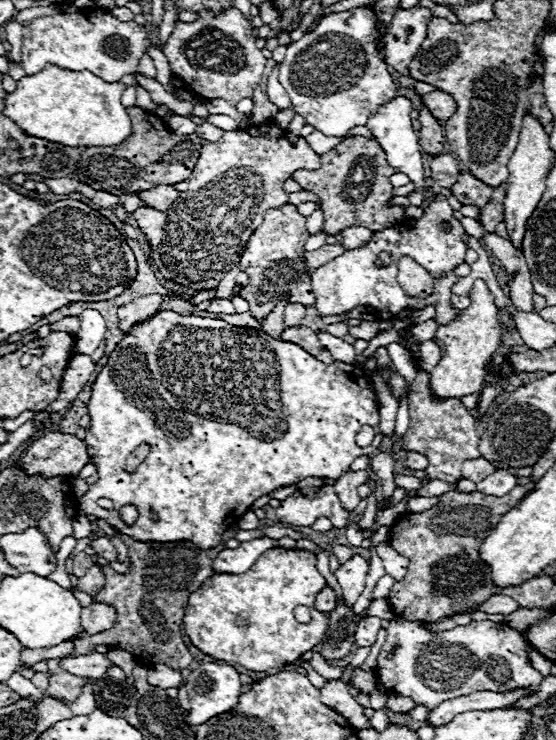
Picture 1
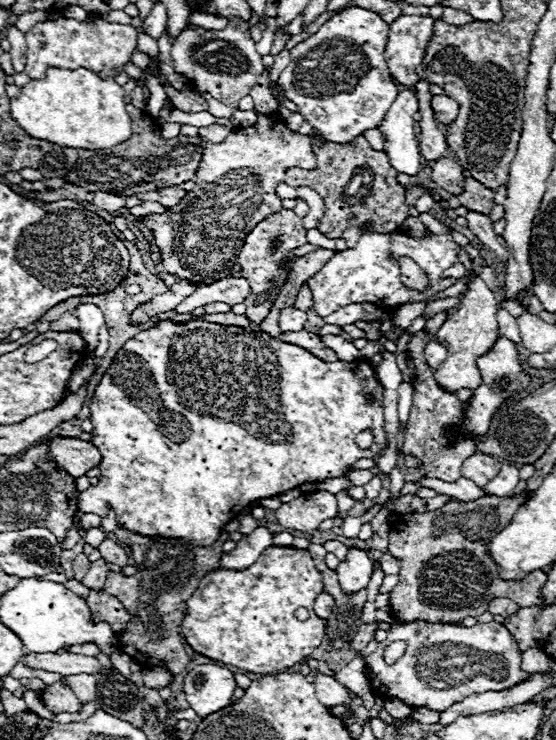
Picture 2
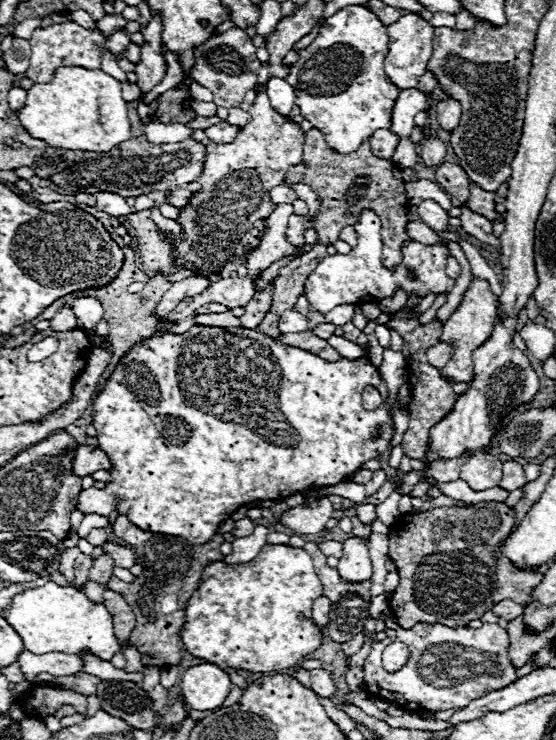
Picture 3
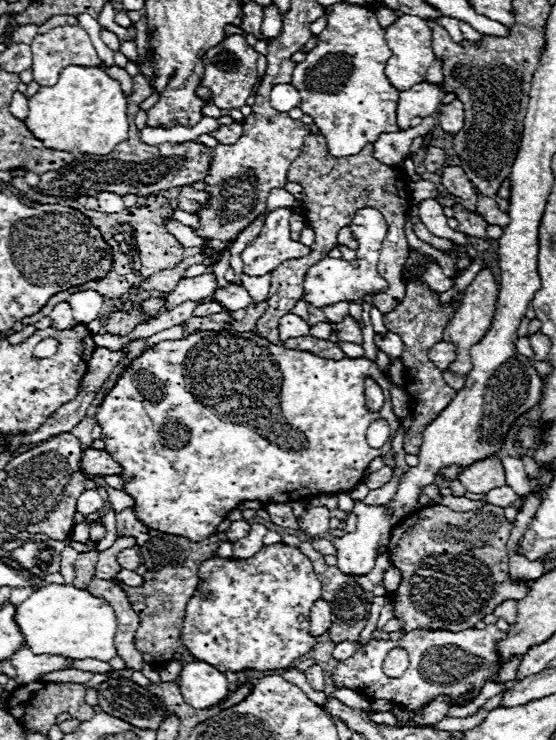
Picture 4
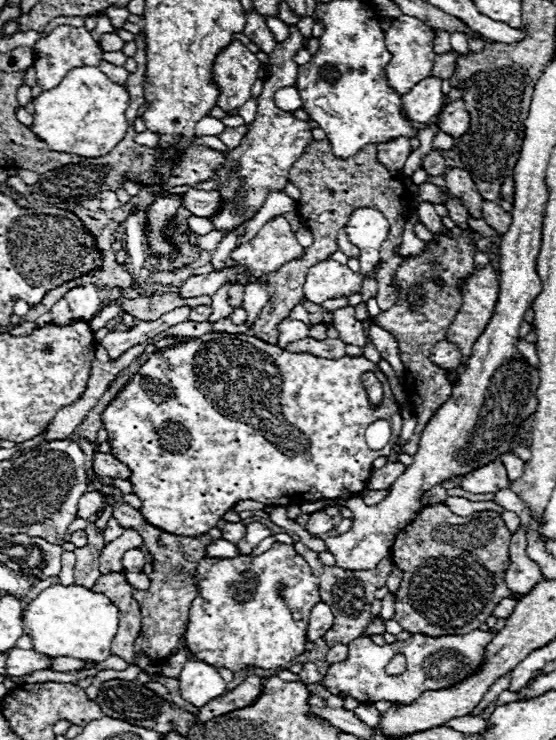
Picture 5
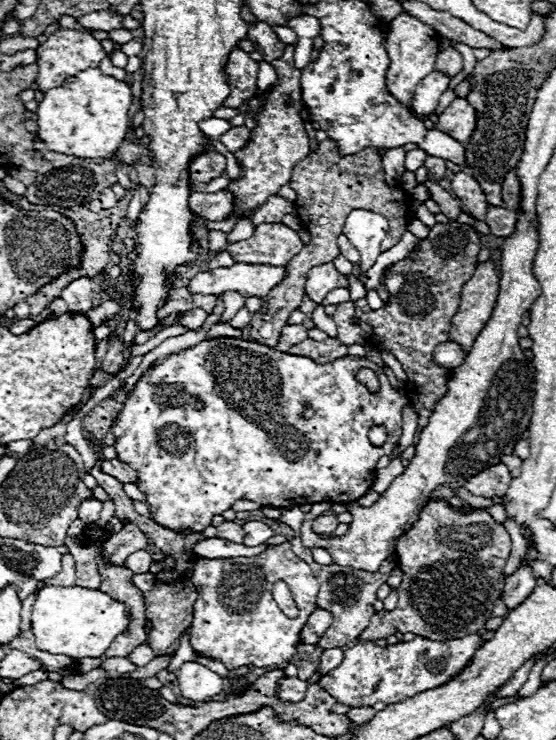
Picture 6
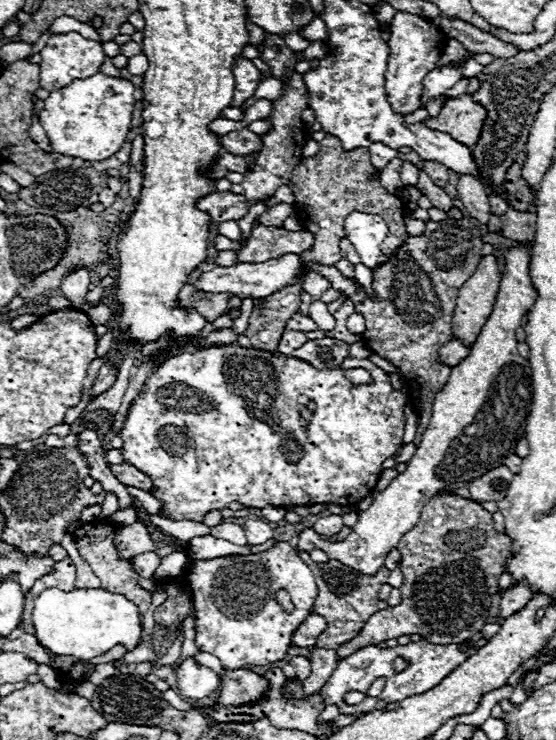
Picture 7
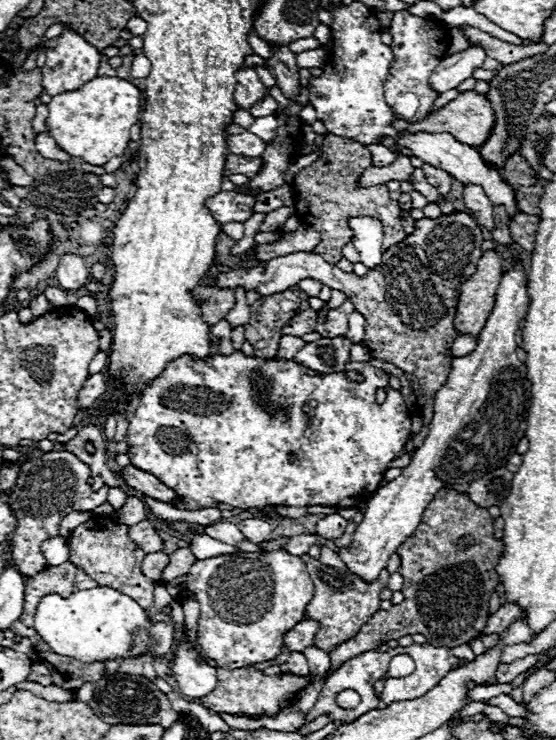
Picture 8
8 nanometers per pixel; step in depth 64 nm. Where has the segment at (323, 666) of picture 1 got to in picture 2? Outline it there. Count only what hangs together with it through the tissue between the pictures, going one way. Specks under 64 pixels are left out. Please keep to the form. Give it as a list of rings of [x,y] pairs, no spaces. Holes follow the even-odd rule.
[[[354,656],[354,660],[344,668],[340,670],[338,674],[334,674],[324,662],[320,662],[318,670],[322,674],[328,674],[328,676],[334,676],[336,680],[340,680],[340,684],[344,684],[352,694],[368,694],[370,692],[370,684],[368,684],[368,674],[366,674],[366,666],[362,662],[360,656]]]

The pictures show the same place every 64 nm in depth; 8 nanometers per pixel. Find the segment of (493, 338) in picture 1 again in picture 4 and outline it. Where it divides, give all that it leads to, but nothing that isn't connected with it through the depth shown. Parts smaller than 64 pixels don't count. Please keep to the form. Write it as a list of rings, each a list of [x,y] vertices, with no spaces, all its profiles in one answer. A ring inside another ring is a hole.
[[[486,268],[486,270],[478,272],[478,276],[468,284],[468,288],[462,294],[462,300],[460,300],[460,306],[458,306],[454,318],[444,328],[444,340],[454,342],[456,348],[458,348],[458,358],[448,370],[454,370],[454,372],[458,372],[462,376],[466,376],[470,372],[470,368],[472,368],[472,364],[470,364],[470,348],[476,342],[480,342],[482,336],[488,332],[490,320],[494,318],[494,310],[496,310],[496,298],[498,298],[498,280],[494,278],[492,270]]]

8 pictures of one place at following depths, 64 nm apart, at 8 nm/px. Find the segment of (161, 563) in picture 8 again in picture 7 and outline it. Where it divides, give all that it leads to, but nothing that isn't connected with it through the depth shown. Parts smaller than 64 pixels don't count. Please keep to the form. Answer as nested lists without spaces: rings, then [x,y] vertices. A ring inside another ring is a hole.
[[[156,552],[138,554],[138,556],[134,556],[134,558],[136,558],[136,560],[134,560],[136,572],[138,572],[140,576],[144,576],[144,578],[152,578],[154,572],[156,572],[156,568],[160,566],[160,560],[162,560]]]

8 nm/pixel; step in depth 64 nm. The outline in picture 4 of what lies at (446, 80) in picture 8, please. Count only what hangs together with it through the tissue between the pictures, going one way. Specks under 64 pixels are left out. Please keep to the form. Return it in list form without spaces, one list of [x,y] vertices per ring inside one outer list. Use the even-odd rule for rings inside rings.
[[[420,82],[416,86],[412,86],[406,92],[400,92],[400,100],[398,100],[398,110],[396,110],[396,118],[398,124],[408,130],[410,128],[410,120],[414,116],[426,118],[430,114],[434,114],[440,106],[440,86],[438,84],[430,84],[430,82]]]

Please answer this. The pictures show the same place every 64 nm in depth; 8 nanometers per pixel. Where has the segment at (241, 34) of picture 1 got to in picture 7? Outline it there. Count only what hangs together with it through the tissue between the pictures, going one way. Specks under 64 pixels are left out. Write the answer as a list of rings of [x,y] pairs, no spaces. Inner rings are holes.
[[[238,58],[234,62],[234,78],[236,78],[236,86],[234,86],[234,98],[232,98],[232,106],[240,108],[248,98],[254,96],[258,82],[260,82],[260,72],[256,70],[256,66],[246,60],[246,58]]]

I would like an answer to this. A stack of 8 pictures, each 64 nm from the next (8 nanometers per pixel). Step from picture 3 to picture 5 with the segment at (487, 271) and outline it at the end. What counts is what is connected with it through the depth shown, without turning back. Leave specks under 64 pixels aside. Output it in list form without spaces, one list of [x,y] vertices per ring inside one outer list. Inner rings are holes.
[[[430,202],[418,204],[416,214],[418,214],[418,220],[420,220],[430,232],[440,232],[440,230],[444,230],[444,226],[442,226],[442,222],[440,222],[440,216],[434,212],[434,208],[432,208]]]

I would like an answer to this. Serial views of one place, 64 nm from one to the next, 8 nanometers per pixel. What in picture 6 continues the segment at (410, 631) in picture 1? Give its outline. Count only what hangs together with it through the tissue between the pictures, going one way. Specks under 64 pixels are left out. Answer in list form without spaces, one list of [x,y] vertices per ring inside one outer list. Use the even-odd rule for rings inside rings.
[[[478,634],[444,642],[416,636],[410,642],[398,642],[386,648],[380,648],[374,642],[356,642],[344,650],[344,660],[320,680],[320,686],[348,708],[374,706],[376,702],[396,704],[448,682],[470,662],[480,646]],[[374,686],[378,686],[378,690],[374,690]]]

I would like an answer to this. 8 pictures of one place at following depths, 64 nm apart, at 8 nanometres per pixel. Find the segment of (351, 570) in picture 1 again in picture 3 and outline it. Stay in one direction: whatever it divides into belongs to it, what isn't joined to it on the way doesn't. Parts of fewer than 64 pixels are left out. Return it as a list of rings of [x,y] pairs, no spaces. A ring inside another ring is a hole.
[[[350,536],[348,540],[342,542],[344,552],[338,562],[338,572],[342,578],[350,582],[360,582],[368,580],[372,576],[372,560],[368,554],[368,538],[360,536]]]

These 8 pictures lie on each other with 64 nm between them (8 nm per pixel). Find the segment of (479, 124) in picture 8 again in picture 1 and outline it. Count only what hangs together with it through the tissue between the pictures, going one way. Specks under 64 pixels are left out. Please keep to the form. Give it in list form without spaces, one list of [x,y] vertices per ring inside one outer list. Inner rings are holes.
[[[430,92],[430,94],[424,94],[424,104],[428,106],[428,110],[432,112],[432,116],[436,116],[438,120],[448,120],[454,116],[456,112],[456,102],[452,96],[448,96],[446,92]]]

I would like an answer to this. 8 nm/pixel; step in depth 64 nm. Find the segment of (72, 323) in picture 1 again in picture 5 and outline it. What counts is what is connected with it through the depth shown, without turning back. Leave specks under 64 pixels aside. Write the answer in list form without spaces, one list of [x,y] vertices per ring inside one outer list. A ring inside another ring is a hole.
[[[64,298],[58,300],[58,302],[52,306],[50,314],[52,314],[52,322],[58,324],[58,326],[64,326],[64,324],[70,324],[70,322],[72,322],[72,312],[70,312],[70,308],[68,308],[68,304],[66,304]]]

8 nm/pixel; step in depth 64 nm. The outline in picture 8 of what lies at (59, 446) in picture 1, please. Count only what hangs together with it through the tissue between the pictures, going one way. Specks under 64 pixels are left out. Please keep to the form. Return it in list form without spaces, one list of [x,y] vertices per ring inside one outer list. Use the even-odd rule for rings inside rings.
[[[134,466],[122,468],[122,476],[128,482],[128,486],[132,486],[134,490],[138,490],[138,492],[154,498],[154,500],[160,500],[160,502],[176,506],[176,502],[178,502],[176,492],[172,488],[164,486],[156,476],[148,474],[148,472],[142,472],[142,470],[134,468]]]

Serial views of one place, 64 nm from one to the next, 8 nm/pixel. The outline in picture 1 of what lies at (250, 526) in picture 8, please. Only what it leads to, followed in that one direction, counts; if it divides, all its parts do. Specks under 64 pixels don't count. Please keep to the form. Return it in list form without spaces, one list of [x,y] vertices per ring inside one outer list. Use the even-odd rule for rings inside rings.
[[[262,536],[262,538],[252,538],[248,542],[242,542],[238,548],[234,550],[222,550],[216,560],[214,560],[214,572],[222,572],[222,574],[242,574],[246,572],[258,558],[262,552],[266,552],[268,548],[278,546],[276,540]]]

